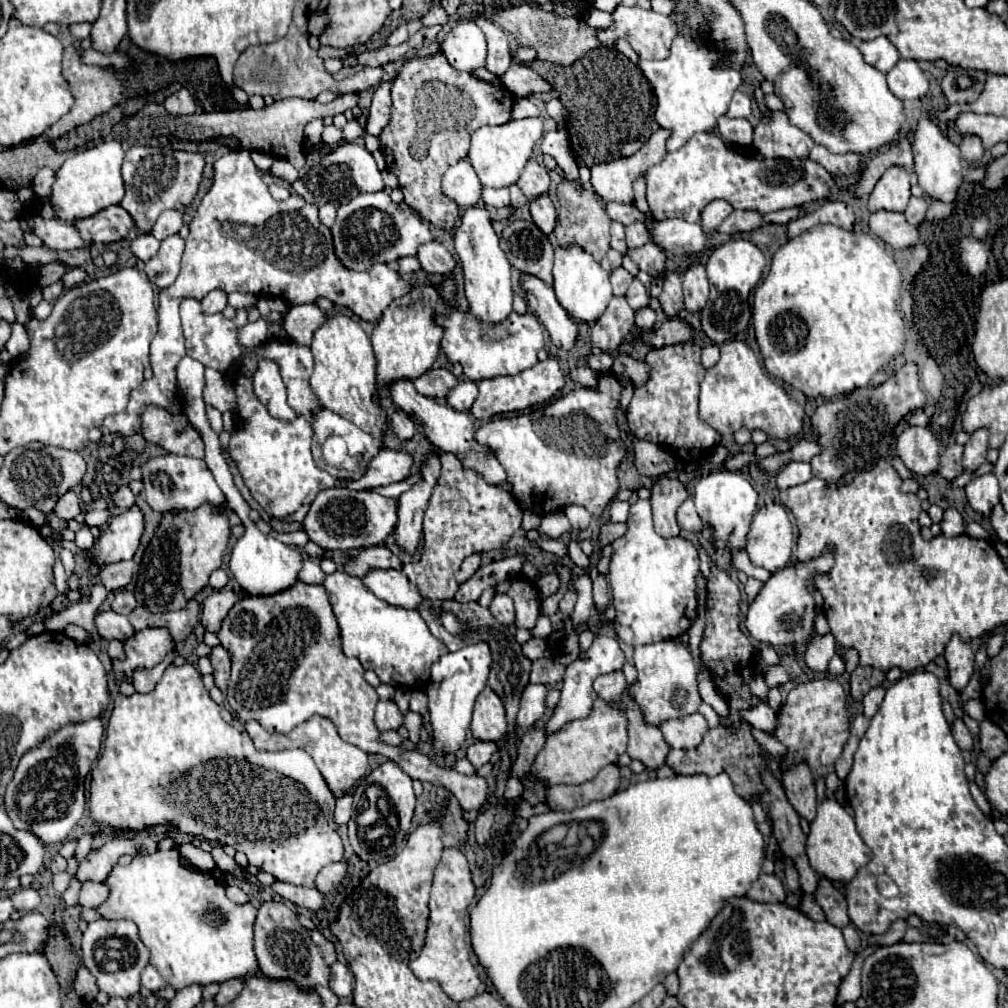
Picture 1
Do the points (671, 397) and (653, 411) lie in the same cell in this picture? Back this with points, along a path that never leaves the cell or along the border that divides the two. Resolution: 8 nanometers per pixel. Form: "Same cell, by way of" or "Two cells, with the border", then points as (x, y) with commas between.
Same cell, by way of (671, 410)

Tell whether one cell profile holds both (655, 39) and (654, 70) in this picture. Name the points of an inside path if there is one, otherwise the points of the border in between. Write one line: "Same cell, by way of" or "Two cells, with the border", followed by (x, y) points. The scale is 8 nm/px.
Two cells, with the border (630, 46), (638, 53), (638, 56), (640, 56), (640, 58), (667, 58), (670, 54), (672, 42), (680, 28)

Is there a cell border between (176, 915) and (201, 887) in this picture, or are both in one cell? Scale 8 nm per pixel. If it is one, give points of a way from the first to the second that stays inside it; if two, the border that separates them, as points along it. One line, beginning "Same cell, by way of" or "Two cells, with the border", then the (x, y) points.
Same cell, by way of (184, 899)

